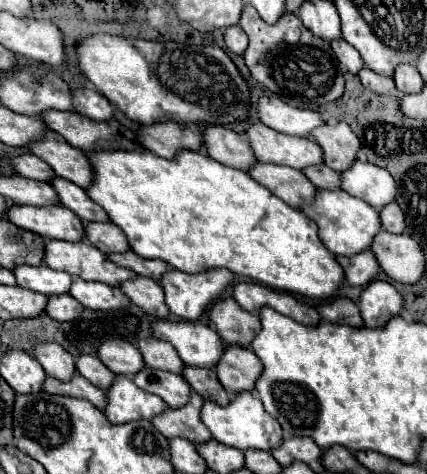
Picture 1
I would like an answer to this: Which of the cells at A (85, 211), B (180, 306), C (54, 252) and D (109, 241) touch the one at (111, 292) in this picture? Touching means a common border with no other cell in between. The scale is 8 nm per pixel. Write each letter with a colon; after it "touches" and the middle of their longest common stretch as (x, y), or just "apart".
A: apart
B: apart
C: touches (95, 280)
D: apart

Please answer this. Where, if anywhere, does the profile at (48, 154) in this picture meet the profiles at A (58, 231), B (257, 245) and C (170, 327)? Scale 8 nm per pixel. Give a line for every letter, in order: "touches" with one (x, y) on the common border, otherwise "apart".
A: apart
B: touches (91, 169)
C: apart

